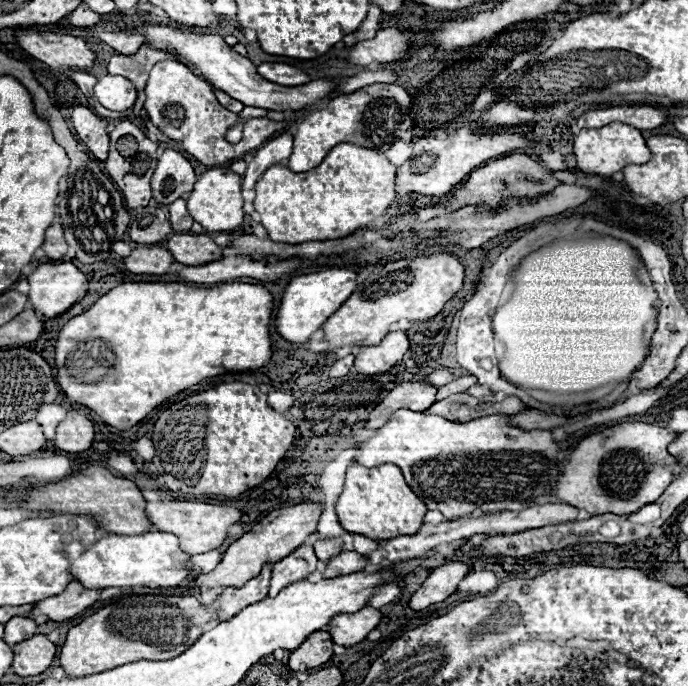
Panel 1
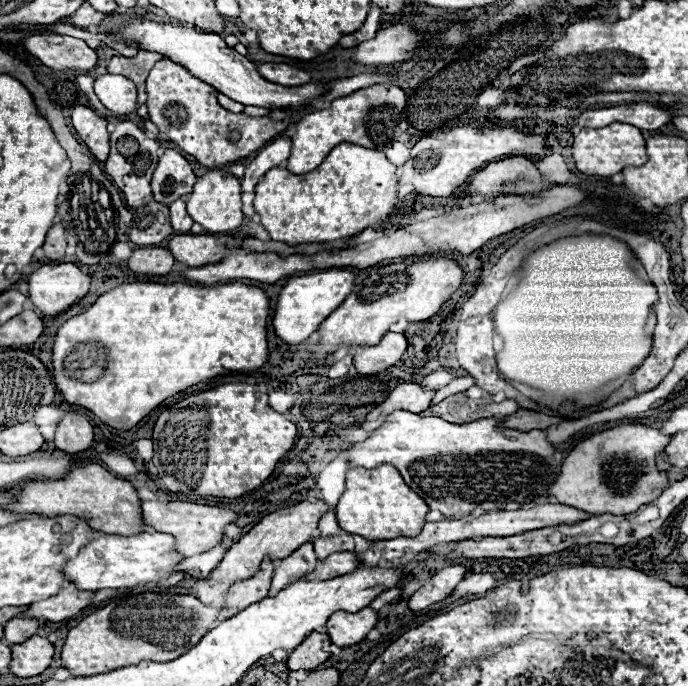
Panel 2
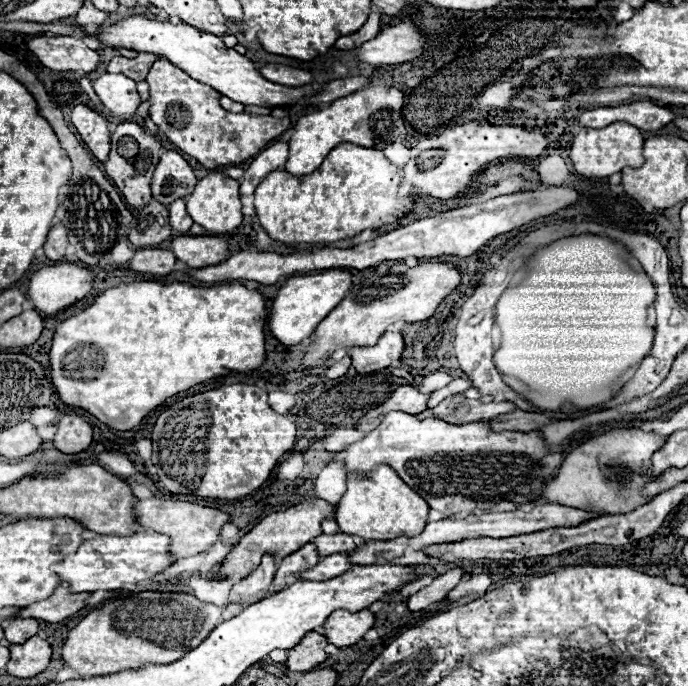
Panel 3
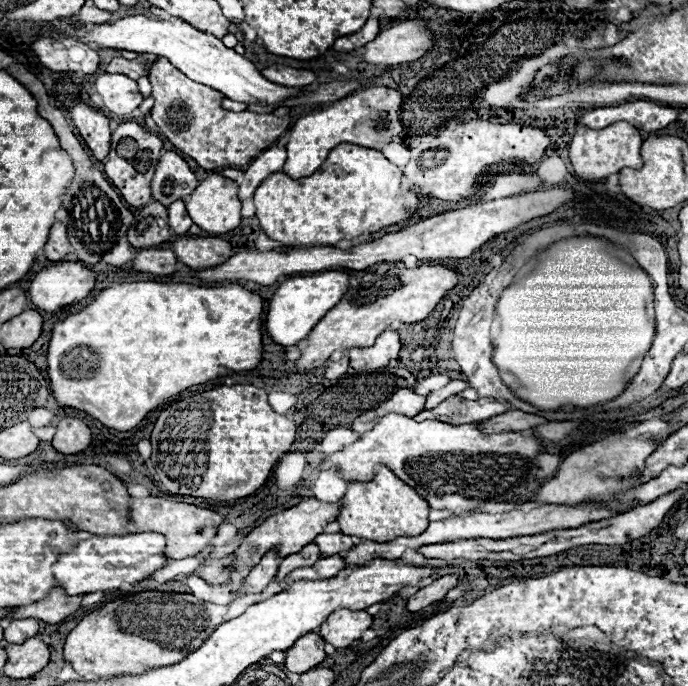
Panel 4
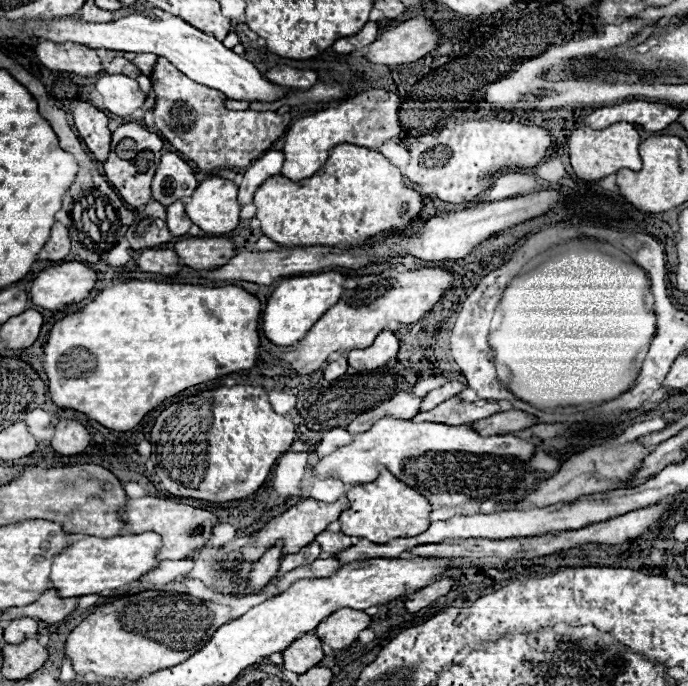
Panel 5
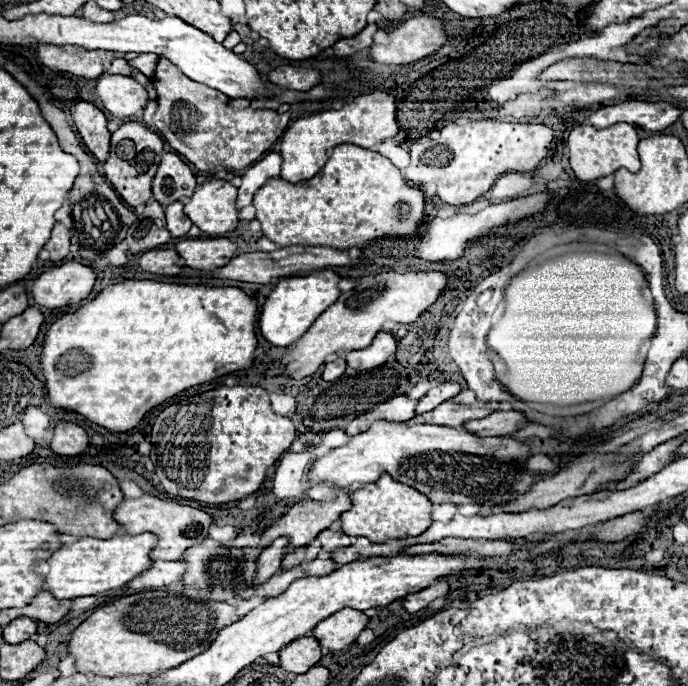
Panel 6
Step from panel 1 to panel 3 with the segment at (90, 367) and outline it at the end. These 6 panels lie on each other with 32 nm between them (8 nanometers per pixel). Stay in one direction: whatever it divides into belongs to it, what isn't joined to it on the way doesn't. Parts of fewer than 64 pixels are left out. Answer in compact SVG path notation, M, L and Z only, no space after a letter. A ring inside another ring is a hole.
M130 282L130 284L120 284L116 288L110 288L106 292L102 292L96 302L92 306L88 306L84 312L68 318L66 322L62 322L56 328L54 340L52 340L52 350L50 350L50 378L52 384L56 388L56 394L60 396L60 400L64 404L70 406L78 406L88 410L90 414L94 414L100 422L116 428L116 430L130 430L134 426L140 424L140 420L154 410L156 406L160 406L166 398L198 384L204 382L208 378L214 376L225 376L232 371L252 370L262 366L262 362L266 360L266 348L264 348L264 324L268 318L268 310L266 310L266 298L260 294L260 290L248 290L246 286L242 286L237 282L227 283L221 286L213 287L196 287L186 282L174 282L171 284L163 284L160 282Z

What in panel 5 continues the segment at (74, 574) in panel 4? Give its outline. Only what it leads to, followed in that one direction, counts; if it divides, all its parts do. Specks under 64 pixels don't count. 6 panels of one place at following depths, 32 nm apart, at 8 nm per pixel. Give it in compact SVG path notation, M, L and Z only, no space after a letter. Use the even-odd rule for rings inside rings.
M156 532L126 534L112 538L86 536L54 558L50 572L52 588L56 588L64 598L126 588L130 582L140 580L150 570L158 568L160 558L156 556L156 552L160 548L162 548L162 538Z

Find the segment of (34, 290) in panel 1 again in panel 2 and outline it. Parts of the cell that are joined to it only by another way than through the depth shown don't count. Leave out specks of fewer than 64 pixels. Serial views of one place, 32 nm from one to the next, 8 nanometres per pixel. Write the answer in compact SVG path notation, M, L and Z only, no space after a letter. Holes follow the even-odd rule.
M44 264L30 278L30 300L44 316L56 316L84 298L90 290L90 276L76 264Z

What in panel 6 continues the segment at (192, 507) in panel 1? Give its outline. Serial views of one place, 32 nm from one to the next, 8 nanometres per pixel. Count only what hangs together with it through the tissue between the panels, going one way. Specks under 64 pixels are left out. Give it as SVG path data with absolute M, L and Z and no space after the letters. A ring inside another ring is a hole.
M140 496L140 498L126 498L120 508L116 508L116 520L128 534L136 532L152 532L158 536L158 546L152 550L152 560L180 560L182 552L192 546L198 546L208 538L208 528L214 518L202 510L192 506L182 506L176 502L160 500L156 496Z

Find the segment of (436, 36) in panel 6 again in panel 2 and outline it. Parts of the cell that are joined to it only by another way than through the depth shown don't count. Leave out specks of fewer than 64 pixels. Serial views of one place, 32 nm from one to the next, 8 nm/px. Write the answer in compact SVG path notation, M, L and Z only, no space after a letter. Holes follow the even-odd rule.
M396 24L384 30L378 30L376 38L368 42L360 42L354 48L352 60L356 64L394 64L406 62L414 56L420 42L416 32L406 24Z

